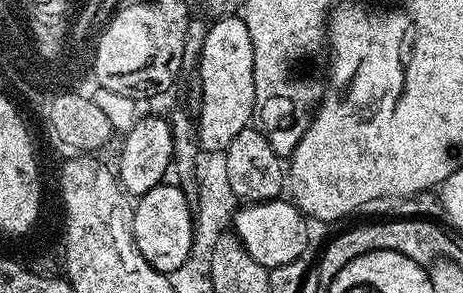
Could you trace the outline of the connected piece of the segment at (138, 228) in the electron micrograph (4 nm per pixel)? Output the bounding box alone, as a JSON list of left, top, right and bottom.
[134,182,195,274]

